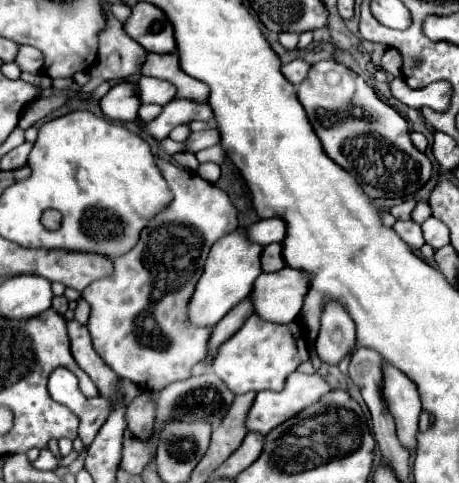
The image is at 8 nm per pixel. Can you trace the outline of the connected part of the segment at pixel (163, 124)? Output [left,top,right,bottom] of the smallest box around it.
[137,100,213,140]

